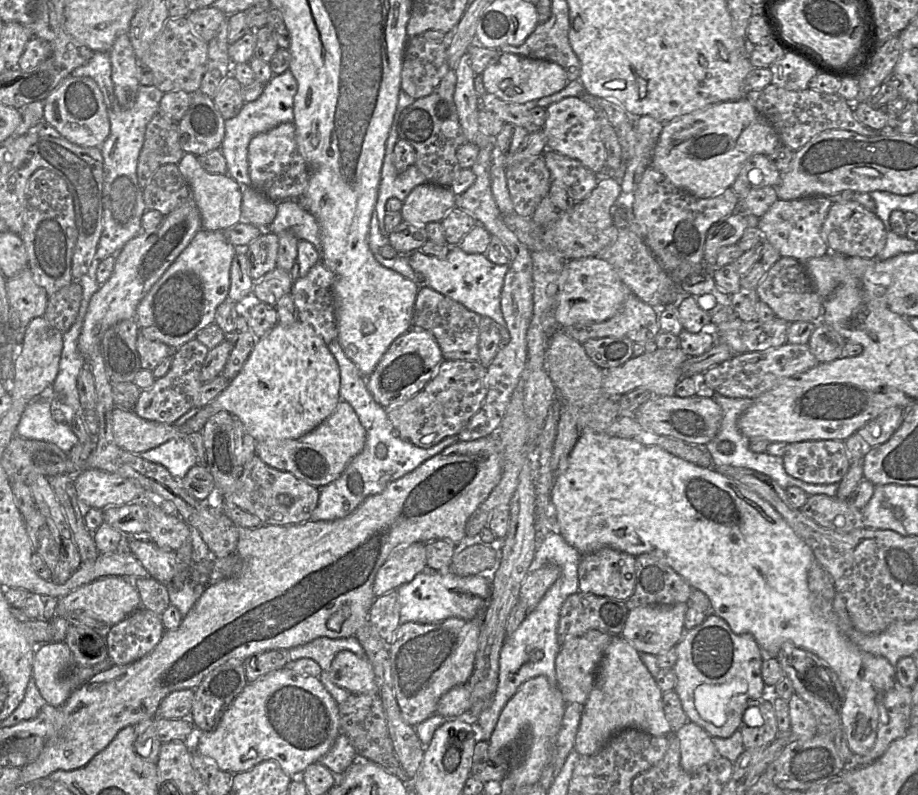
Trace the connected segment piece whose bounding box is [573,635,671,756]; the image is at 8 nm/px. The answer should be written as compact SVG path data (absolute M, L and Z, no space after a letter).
M613 635L597 668L593 688L583 705L573 749L581 756L596 754L613 735L624 729L637 729L653 736L668 736L671 733L671 727L663 710L661 691L653 675L641 661L637 649L621 635Z

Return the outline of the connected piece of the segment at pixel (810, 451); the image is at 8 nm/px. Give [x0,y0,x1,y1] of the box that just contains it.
[782,440,850,484]

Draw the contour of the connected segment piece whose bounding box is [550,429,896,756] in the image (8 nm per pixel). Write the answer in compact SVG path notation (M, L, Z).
M584 429L584 430L580 431L578 440L567 458L567 465L566 465L565 470L563 472L561 472L560 474L556 474L554 477L554 481L553 481L551 491L550 491L550 506L551 506L551 513L553 513L554 517L555 517L555 529L557 529L557 532L562 536L562 538L570 546L575 548L581 555L593 553L595 551L598 551L598 550L600 550L602 548L606 548L606 547L613 548L613 549L631 554L633 556L638 556L640 554L654 555L657 558L659 558L661 561L663 561L665 564L670 566L678 574L680 574L692 588L696 588L696 589L702 591L709 598L712 609L714 611L714 614L716 614L719 617L721 617L722 619L724 619L728 623L729 627L732 629L732 631L734 633L736 633L736 634L750 633L754 637L754 639L756 640L756 642L758 643L758 645L760 646L760 648L762 649L762 651L766 655L775 657L777 655L780 645L785 641L791 641L795 646L801 647L807 651L810 651L810 652L814 653L815 655L817 655L819 658L826 661L830 665L830 667L835 671L835 673L838 676L839 681L841 682L841 684L844 688L844 701L843 701L843 704L841 707L841 722L842 722L842 728L843 728L846 738L847 738L847 745L849 746L850 750L854 753L855 756L866 755L872 749L872 747L874 746L875 741L876 741L877 729L878 729L878 724L879 724L878 703L880 702L880 700L883 697L881 695L885 695L895 685L895 683L896 683L896 667L893 666L886 658L865 652L865 651L861 650L859 647L857 647L856 645L854 645L851 641L849 641L839 630L838 624L836 622L836 614L835 614L835 619L829 619L829 618L822 616L822 614L819 614L818 612L815 612L813 610L814 596L811 594L809 587L808 587L808 571L815 559L814 554L813 554L811 548L795 533L795 531L789 526L789 524L782 517L782 515L780 513L778 513L769 502L767 502L766 500L761 498L757 493L750 490L742 483L735 481L730 477L722 475L713 469L703 468L703 467L697 466L695 464L692 464L684 459L676 457L658 446L647 446L647 445L644 445L644 444L634 440L634 439L625 440L625 442L624 442L621 439L621 437L609 436L607 434L599 433L599 432L596 432L591 429Z

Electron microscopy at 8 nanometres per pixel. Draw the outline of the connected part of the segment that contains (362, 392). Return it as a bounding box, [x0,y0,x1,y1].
[310,340,458,521]

